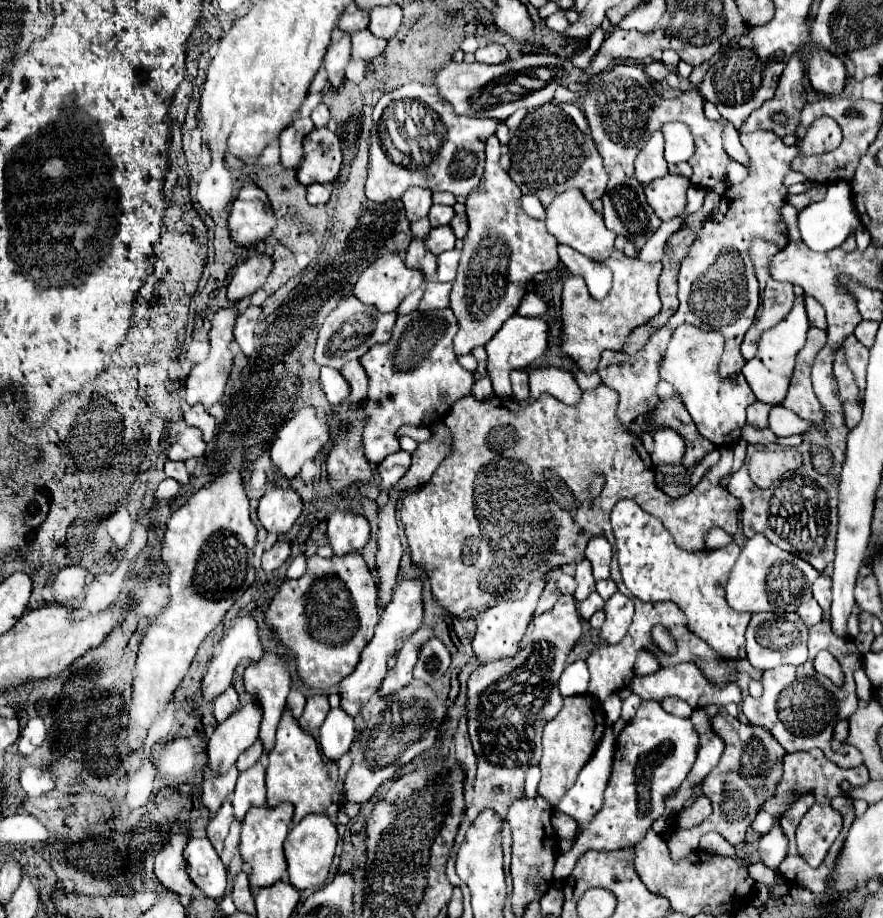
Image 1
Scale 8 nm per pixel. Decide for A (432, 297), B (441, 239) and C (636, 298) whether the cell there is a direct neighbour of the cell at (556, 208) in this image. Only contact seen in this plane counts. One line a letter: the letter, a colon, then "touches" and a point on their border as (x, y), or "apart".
A: apart
B: apart
C: touches (608, 257)

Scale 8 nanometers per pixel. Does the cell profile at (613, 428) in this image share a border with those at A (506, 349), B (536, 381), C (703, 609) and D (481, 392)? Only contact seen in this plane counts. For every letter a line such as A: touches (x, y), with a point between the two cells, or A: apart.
A: touches (502, 396)
B: touches (555, 397)
C: touches (655, 517)
D: touches (480, 399)

